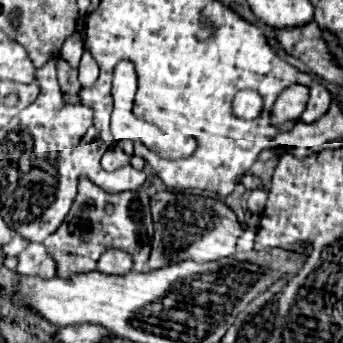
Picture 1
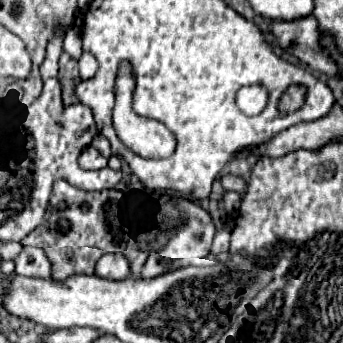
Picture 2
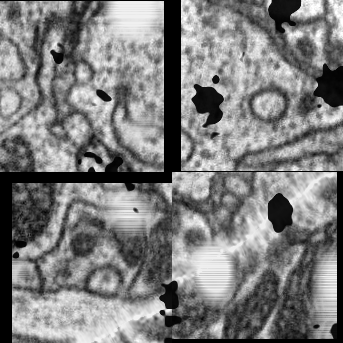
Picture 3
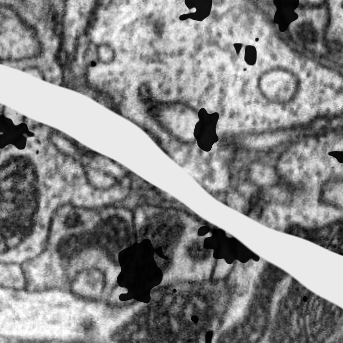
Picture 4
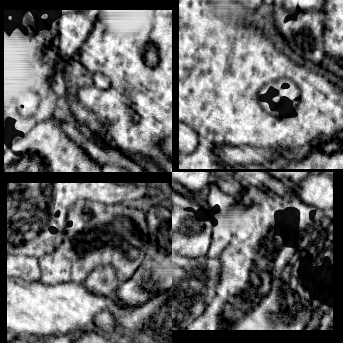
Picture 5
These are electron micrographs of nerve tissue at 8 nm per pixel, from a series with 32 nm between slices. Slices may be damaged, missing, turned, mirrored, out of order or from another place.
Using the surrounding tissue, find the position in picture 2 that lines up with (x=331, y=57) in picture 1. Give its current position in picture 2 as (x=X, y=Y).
(x=332, y=54)

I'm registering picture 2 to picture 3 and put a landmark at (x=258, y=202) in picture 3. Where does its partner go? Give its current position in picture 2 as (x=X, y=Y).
(x=258, y=199)

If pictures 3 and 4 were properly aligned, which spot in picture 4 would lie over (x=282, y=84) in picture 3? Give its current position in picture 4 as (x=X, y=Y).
(x=288, y=67)

